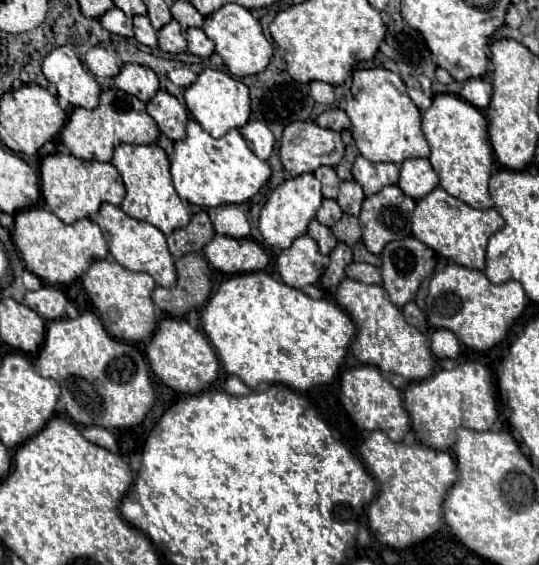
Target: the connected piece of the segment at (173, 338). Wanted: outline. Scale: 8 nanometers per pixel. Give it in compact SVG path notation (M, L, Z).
M177 317L163 319L151 343L147 345L145 353L147 353L147 361L153 373L167 387L179 393L191 393L191 395L199 393L205 389L205 385L213 383L219 373L219 361L211 343L199 329L193 329L185 319L177 319Z

